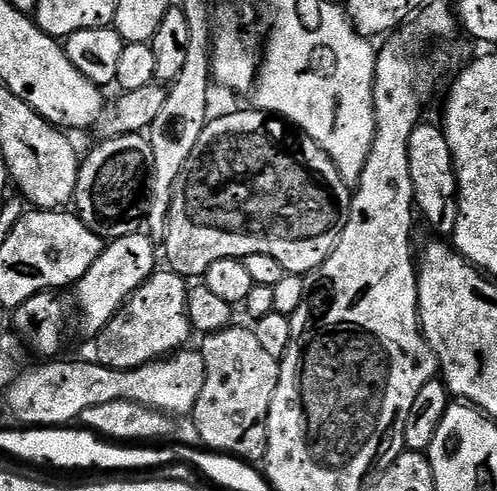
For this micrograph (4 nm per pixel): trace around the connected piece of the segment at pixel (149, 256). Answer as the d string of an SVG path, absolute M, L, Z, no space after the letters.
M138 230L132 232L130 236L124 236L118 240L108 241L107 246L102 247L99 258L95 258L95 262L91 266L91 270L87 270L87 274L83 274L83 278L77 281L75 291L77 291L77 304L75 300L75 308L81 311L81 332L89 338L95 338L107 326L107 322L111 322L113 315L121 308L122 304L127 302L127 298L131 298L131 294L139 286L143 286L143 282L147 282L151 278L153 272L158 271L157 256L159 260L159 248L155 245L154 237L146 234L144 231Z

